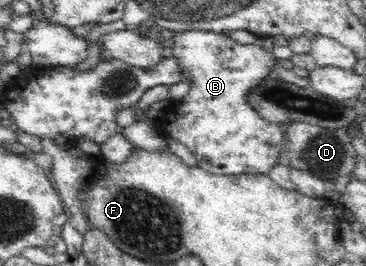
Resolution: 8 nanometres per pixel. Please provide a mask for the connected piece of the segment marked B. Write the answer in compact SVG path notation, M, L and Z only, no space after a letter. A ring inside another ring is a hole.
M188 30L176 32L172 37L174 48L172 57L180 64L182 80L189 82L188 93L180 103L171 102L161 111L161 118L156 122L158 132L162 137L172 137L184 143L197 159L197 165L213 175L240 176L266 175L270 169L278 165L280 151L284 149L285 128L282 124L270 123L264 119L249 103L247 95L251 89L257 88L268 75L277 59L270 49L256 44L241 44L226 36L224 33L200 32Z

